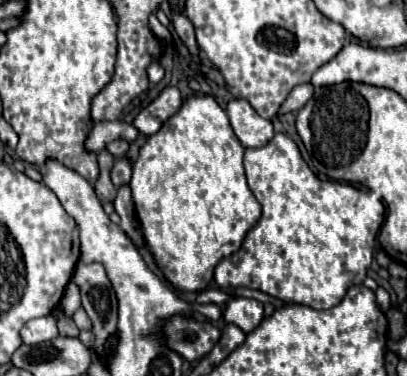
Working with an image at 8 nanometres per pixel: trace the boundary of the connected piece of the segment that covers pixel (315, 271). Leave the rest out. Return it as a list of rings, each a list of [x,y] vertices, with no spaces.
[[[275,133],[273,139],[259,149],[245,149],[243,157],[247,183],[257,201],[261,203],[261,219],[245,235],[241,249],[231,257],[225,257],[215,267],[215,281],[221,289],[249,287],[259,289],[285,303],[299,303],[313,309],[331,309],[347,293],[351,285],[363,283],[367,267],[373,261],[375,235],[385,219],[385,205],[367,189],[359,189],[343,181],[321,181],[301,157],[297,145],[283,133]]]

